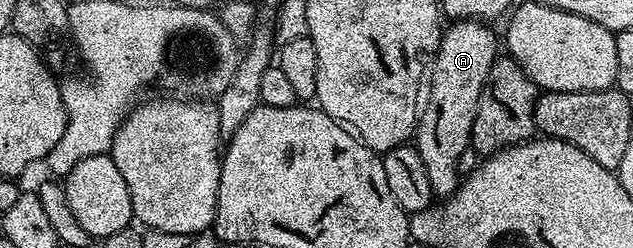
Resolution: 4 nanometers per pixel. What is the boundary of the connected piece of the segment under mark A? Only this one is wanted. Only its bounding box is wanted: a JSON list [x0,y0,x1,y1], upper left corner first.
[414,21,498,199]

